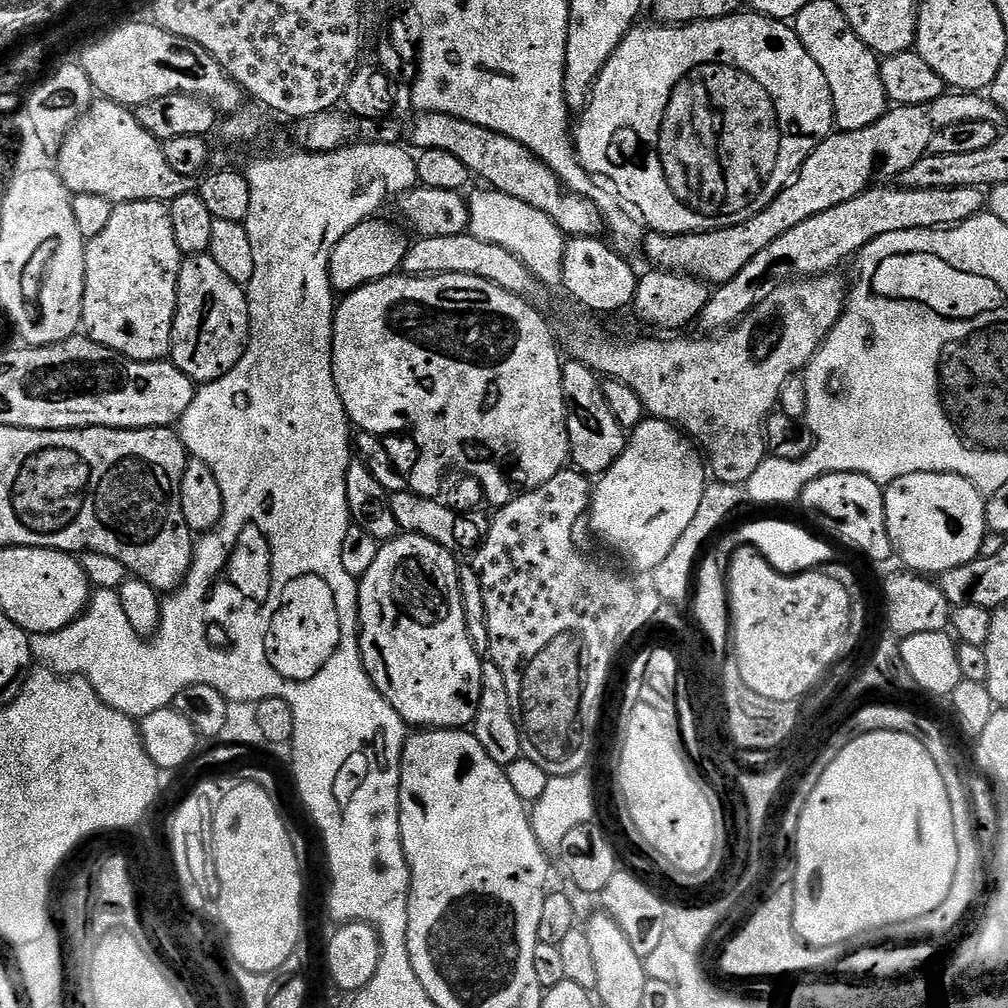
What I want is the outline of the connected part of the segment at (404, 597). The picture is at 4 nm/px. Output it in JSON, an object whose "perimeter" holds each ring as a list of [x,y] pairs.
{"perimeter":[[[398,534],[393,540],[381,543],[378,558],[374,558],[370,570],[358,580],[360,653],[364,669],[386,702],[398,710],[405,725],[416,730],[467,729],[476,719],[482,694],[485,661],[468,633],[460,593],[461,565],[455,559],[449,549],[430,538]]]}

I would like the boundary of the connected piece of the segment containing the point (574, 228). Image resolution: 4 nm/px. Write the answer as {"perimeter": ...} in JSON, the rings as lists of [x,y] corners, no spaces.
{"perimeter":[[[421,112],[413,117],[413,149],[420,152],[446,150],[446,154],[454,154],[454,158],[466,166],[468,173],[475,179],[477,176],[485,180],[489,189],[510,194],[510,198],[518,198],[518,202],[526,202],[526,206],[542,210],[542,214],[550,217],[564,231],[565,237],[599,237],[600,231],[606,228],[604,215],[596,203],[576,192],[567,191],[550,166],[546,166],[546,162],[539,160],[529,148],[522,146],[522,142],[514,142],[514,138],[506,138],[506,134],[498,134],[486,126],[466,122],[448,112]]]}

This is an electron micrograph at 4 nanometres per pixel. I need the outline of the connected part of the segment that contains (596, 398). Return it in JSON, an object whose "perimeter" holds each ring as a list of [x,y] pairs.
{"perimeter":[[[569,359],[563,365],[562,390],[564,409],[568,415],[568,450],[571,463],[577,472],[589,478],[599,478],[609,472],[624,452],[626,429],[614,418],[606,394],[602,394],[601,377],[590,366]]]}

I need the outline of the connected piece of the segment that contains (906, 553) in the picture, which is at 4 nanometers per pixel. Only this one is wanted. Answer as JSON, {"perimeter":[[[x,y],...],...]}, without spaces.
{"perimeter":[[[945,472],[906,474],[884,488],[886,530],[890,534],[893,553],[909,572],[929,578],[939,577],[980,555],[980,547],[986,535],[984,520],[985,497],[966,478]]]}

